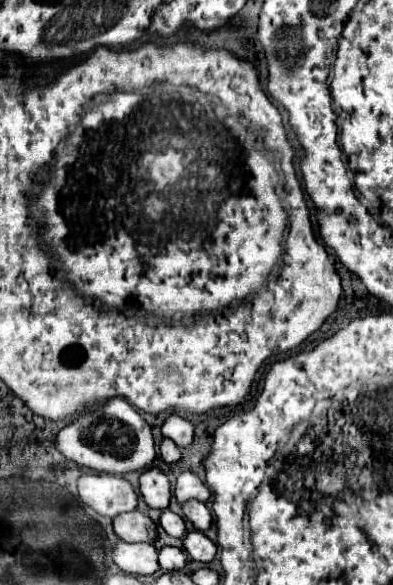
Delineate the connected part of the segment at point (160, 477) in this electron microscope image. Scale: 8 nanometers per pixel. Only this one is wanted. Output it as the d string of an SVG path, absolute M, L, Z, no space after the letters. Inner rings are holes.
M150 467L140 475L140 493L148 507L152 509L168 509L170 505L170 483L168 477L158 471L156 467Z

